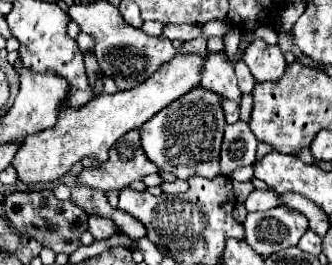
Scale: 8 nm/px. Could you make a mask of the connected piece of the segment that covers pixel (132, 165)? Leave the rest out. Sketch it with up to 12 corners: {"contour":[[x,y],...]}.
{"contour":[[128,131],[110,159],[84,169],[78,183],[120,191],[158,167],[144,155],[140,133]]}

